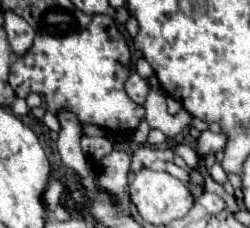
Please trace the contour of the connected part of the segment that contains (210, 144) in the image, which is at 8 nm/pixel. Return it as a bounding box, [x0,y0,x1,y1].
[196,130,228,158]

